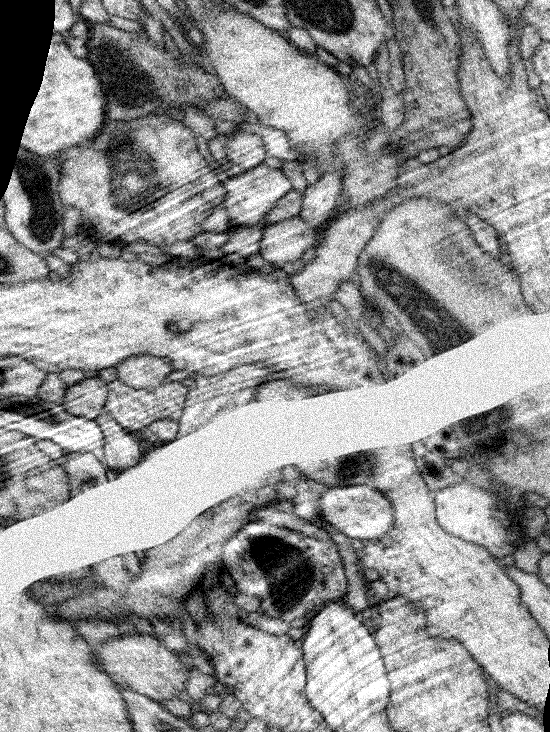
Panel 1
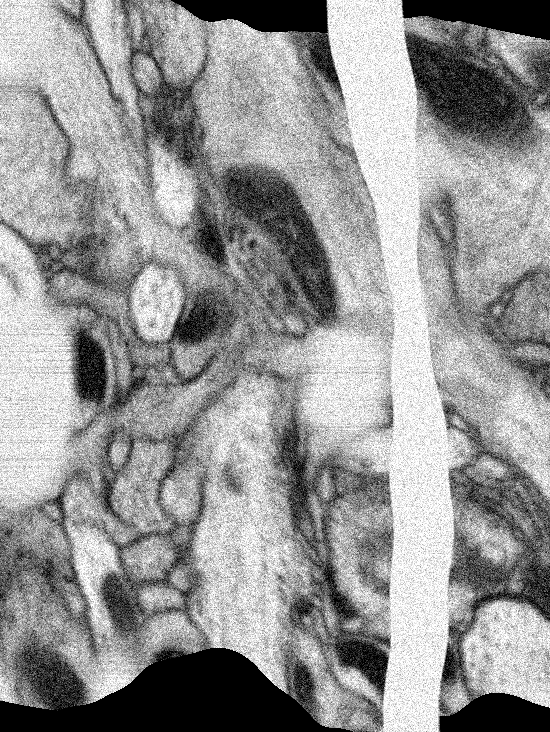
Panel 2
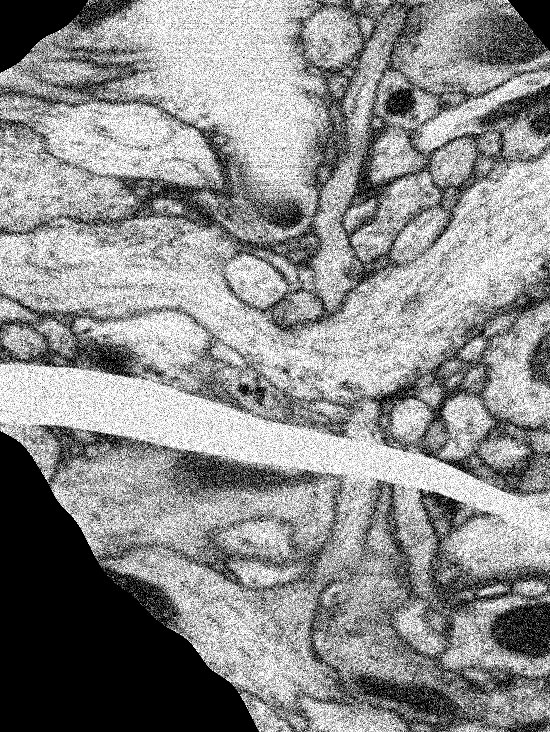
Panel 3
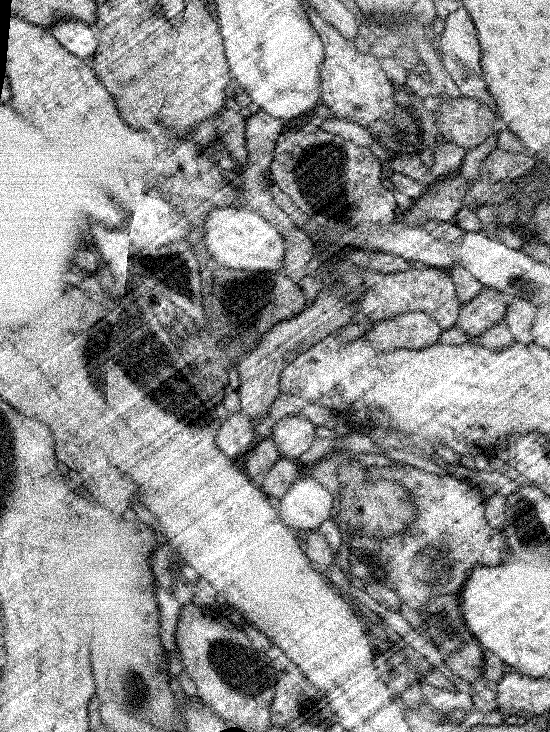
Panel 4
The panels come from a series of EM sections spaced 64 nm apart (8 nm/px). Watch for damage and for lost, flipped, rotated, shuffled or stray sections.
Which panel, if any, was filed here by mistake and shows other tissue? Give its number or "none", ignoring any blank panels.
none

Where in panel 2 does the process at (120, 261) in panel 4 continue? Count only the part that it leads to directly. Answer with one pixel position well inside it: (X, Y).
(175, 193)

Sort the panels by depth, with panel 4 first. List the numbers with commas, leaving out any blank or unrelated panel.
4, 2, 1, 3

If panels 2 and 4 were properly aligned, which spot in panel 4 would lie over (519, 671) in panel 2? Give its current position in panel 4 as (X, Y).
(544, 624)

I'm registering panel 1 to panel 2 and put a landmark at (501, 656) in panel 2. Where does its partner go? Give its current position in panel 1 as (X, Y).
(42, 109)

